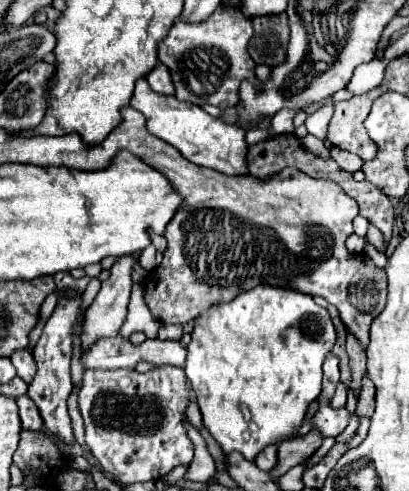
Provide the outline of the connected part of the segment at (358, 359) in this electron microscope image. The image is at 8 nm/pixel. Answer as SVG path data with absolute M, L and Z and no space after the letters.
M349 332L347 334L347 354L349 354L349 360L351 360L351 370L353 370L353 380L351 380L351 386L357 394L357 390L361 388L361 378L365 374L365 364L367 364L367 356L365 356L365 350L363 350L363 344Z

